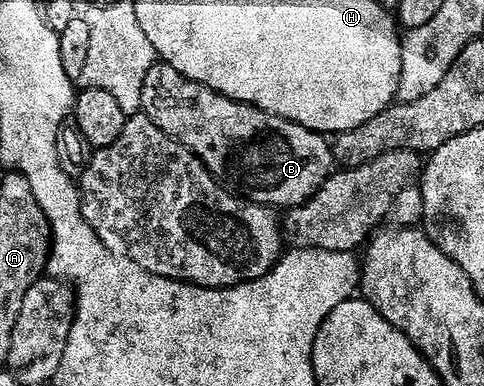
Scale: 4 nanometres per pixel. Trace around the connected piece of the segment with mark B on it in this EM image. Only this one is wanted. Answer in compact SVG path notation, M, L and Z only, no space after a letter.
M159 62L151 74L147 74L141 106L144 115L149 116L159 130L166 132L172 140L178 140L184 148L190 148L218 182L236 190L246 200L254 200L256 204L267 204L274 210L297 208L308 202L335 171L333 149L322 133L312 132L295 122L252 108L250 104L240 104L220 96L215 90L179 74L179 70L169 64Z

